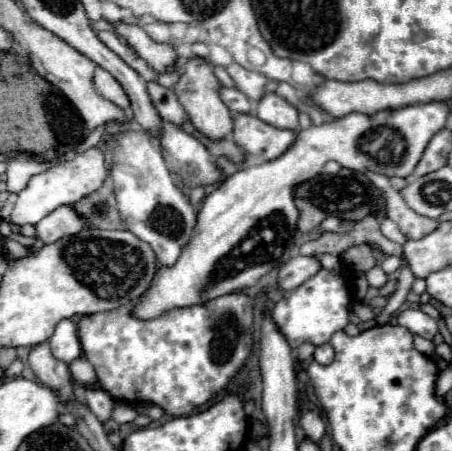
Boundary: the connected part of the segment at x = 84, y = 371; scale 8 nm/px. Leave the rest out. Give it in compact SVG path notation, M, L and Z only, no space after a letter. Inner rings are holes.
M83 356L79 360L75 360L75 364L69 364L69 370L71 370L71 376L73 376L75 382L79 382L79 384L95 382L97 384L95 370L91 368L91 364L87 364L87 360Z

